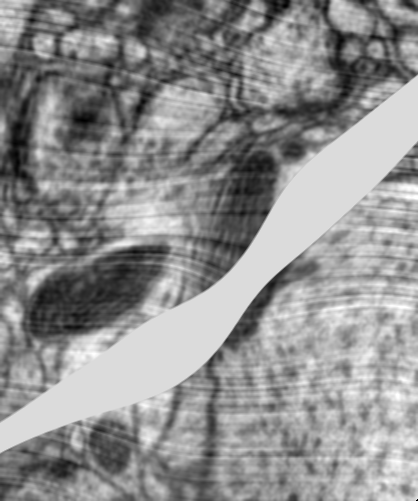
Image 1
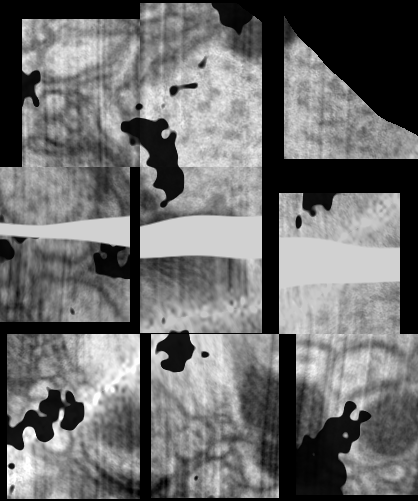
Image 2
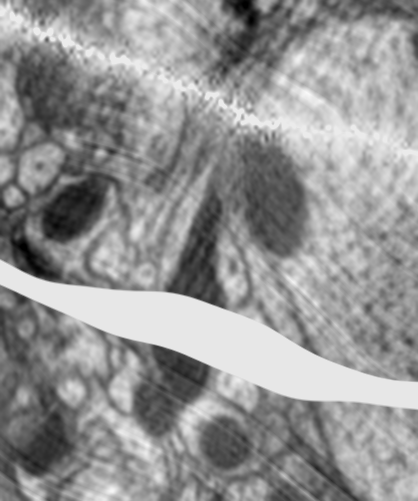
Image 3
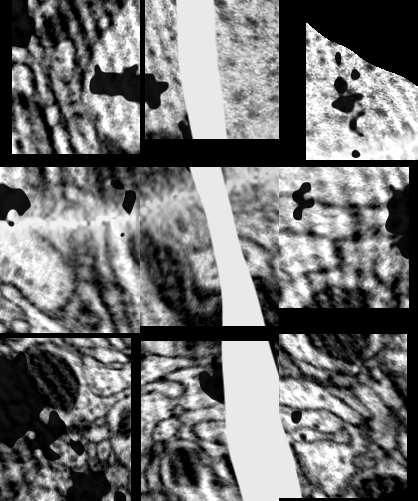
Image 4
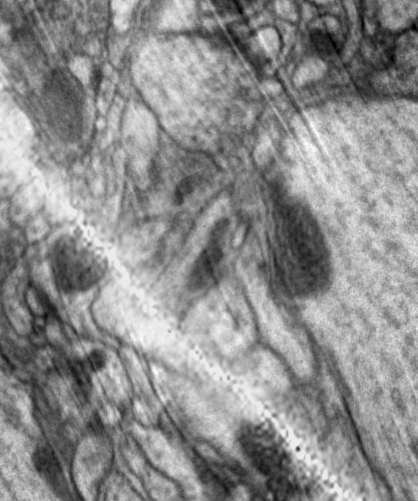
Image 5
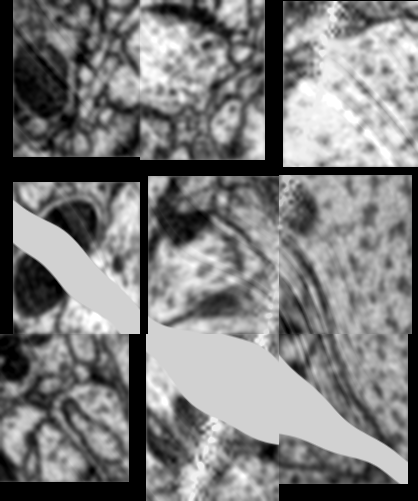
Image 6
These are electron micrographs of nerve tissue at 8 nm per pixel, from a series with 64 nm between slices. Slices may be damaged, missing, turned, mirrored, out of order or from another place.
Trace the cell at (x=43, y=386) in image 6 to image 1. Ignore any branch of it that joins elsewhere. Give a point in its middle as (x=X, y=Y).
(x=1, y=256)

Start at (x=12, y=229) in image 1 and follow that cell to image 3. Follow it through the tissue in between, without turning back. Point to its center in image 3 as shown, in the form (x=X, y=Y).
(x=45, y=321)

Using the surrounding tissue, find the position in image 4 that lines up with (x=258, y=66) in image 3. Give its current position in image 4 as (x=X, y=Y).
(x=67, y=121)

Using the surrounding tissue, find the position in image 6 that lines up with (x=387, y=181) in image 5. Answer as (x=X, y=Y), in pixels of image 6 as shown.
(x=379, y=98)

